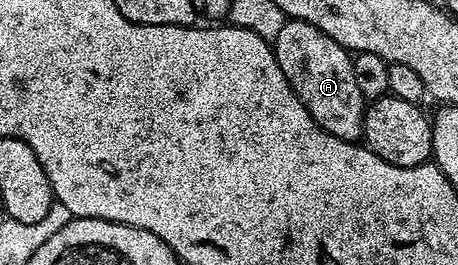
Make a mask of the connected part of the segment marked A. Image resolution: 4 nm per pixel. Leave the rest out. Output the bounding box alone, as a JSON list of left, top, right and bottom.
[274,19,366,143]

